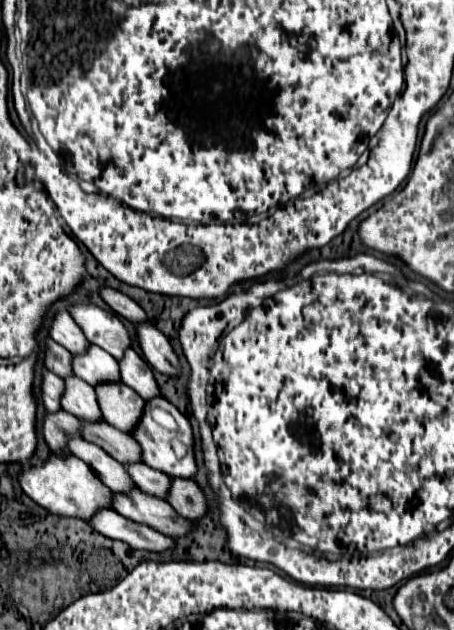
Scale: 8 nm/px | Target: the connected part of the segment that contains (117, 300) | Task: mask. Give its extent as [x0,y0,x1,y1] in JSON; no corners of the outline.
[99,286,147,322]

